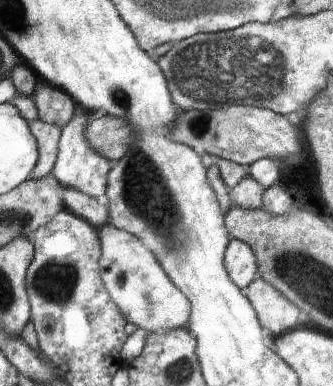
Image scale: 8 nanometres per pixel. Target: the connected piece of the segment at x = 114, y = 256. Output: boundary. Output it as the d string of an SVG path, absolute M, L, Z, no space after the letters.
M111 224L101 226L98 236L101 245L99 272L105 290L127 323L147 330L147 334L187 327L191 312L189 300L173 286L149 247L136 236Z

